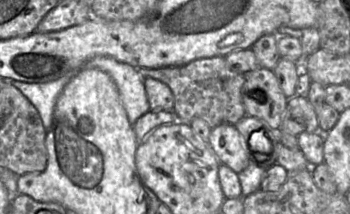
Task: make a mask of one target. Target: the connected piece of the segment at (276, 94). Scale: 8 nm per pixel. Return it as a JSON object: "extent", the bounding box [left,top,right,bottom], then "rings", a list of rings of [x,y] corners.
{"extent":[241,67,288,130],"rings":[[[258,67],[244,76],[241,94],[246,114],[265,121],[272,130],[279,130],[288,98],[274,72]]]}

